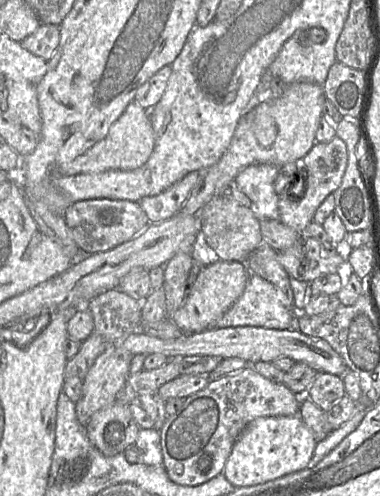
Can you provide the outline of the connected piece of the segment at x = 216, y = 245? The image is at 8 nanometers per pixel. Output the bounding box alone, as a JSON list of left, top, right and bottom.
[199,197,262,263]

